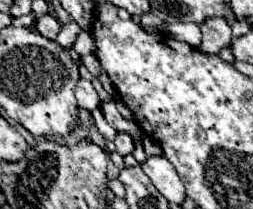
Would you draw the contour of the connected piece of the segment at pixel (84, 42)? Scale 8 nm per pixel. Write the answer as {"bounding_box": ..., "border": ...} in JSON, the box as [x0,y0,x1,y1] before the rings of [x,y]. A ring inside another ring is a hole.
{"bounding_box":[74,32,94,56],"border":[[[82,32],[76,42],[74,42],[74,50],[80,54],[80,56],[86,56],[86,54],[92,54],[94,52],[94,38],[90,32]]]}

